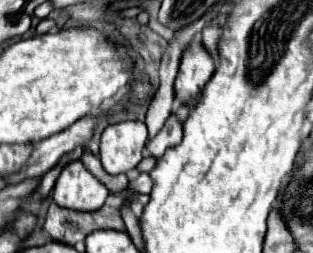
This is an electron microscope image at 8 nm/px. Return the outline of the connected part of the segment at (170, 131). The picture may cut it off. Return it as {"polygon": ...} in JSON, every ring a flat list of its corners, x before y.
{"polygon":[[171,113,169,119,165,121,163,129,147,143,147,151,149,151,149,155,155,155,159,159,165,153,167,147,173,147,173,145,181,143,181,137,183,137,181,121,177,119,175,113]]}

